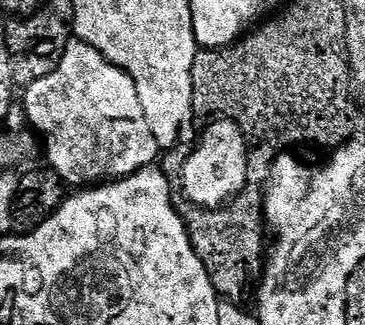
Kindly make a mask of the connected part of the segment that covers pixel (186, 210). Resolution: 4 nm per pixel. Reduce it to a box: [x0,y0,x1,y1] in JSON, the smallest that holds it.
[176,184,267,303]

